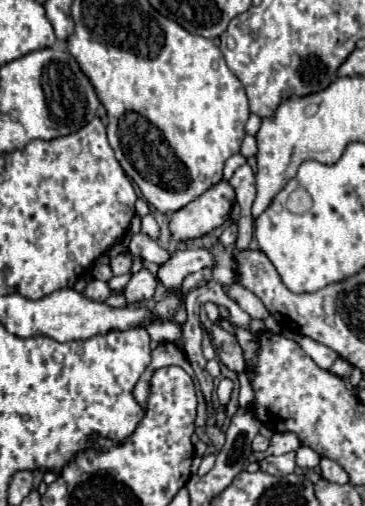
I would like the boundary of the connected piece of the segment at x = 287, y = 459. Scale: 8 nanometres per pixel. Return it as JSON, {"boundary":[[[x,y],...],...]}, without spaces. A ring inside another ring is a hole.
{"boundary":[[[289,452],[289,454],[283,454],[283,456],[271,456],[271,458],[267,458],[265,462],[261,462],[261,468],[265,470],[267,466],[275,466],[275,472],[279,472],[279,474],[283,474],[283,476],[287,476],[287,474],[291,474],[291,472],[295,472],[295,452]]]}

